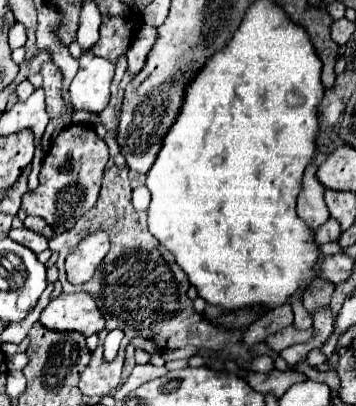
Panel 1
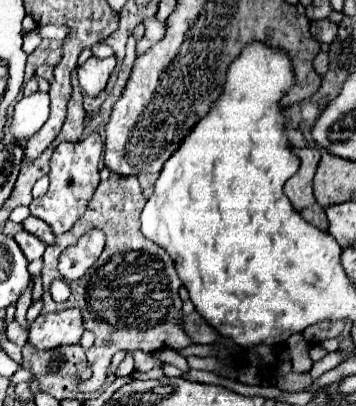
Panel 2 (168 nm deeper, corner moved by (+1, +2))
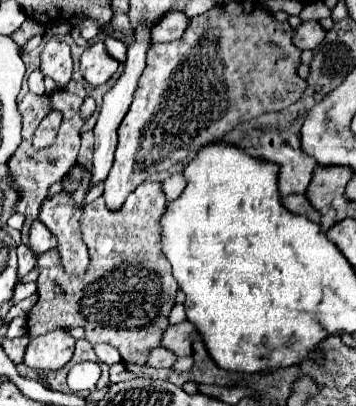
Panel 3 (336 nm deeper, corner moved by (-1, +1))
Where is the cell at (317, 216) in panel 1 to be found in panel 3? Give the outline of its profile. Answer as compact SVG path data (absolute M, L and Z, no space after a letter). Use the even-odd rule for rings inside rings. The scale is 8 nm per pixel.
M250 129L248 135L242 141L236 141L236 145L244 147L248 155L268 159L274 163L280 163L280 175L278 175L278 191L282 197L294 195L294 193L306 193L312 173L316 169L314 157L306 155L300 147L300 139L294 133L288 131L260 131L260 129Z

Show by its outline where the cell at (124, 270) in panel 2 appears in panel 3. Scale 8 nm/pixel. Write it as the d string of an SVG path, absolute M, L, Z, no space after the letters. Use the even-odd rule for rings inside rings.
M144 181L138 185L126 199L126 203L118 211L110 211L104 205L104 197L98 197L90 205L84 207L80 229L82 240L90 249L90 267L82 277L70 277L64 269L60 269L58 263L58 249L50 249L38 257L40 277L38 277L38 303L28 313L28 335L36 337L42 333L48 333L56 327L84 327L86 339L96 343L108 343L116 347L122 355L124 363L146 363L152 349L162 347L162 335L168 327L168 315L174 307L174 297L178 291L178 283L170 271L170 261L160 249L160 229L158 229L158 217L162 215L166 197L158 181ZM54 283L60 283L64 289L64 295L58 297L54 293Z

